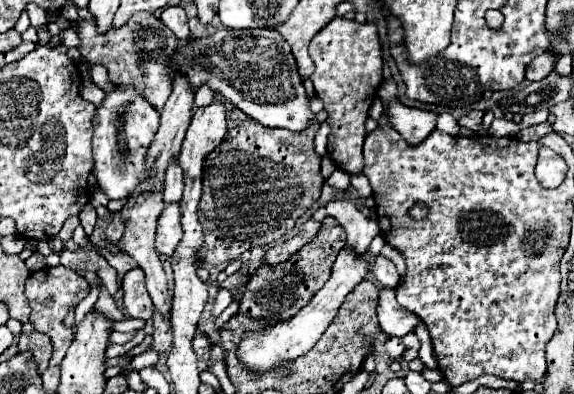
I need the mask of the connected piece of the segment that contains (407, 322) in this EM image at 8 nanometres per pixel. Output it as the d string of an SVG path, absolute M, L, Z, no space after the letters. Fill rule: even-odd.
M381 290L377 316L381 330L389 336L405 336L419 324L417 314L405 310L395 302L395 290Z

